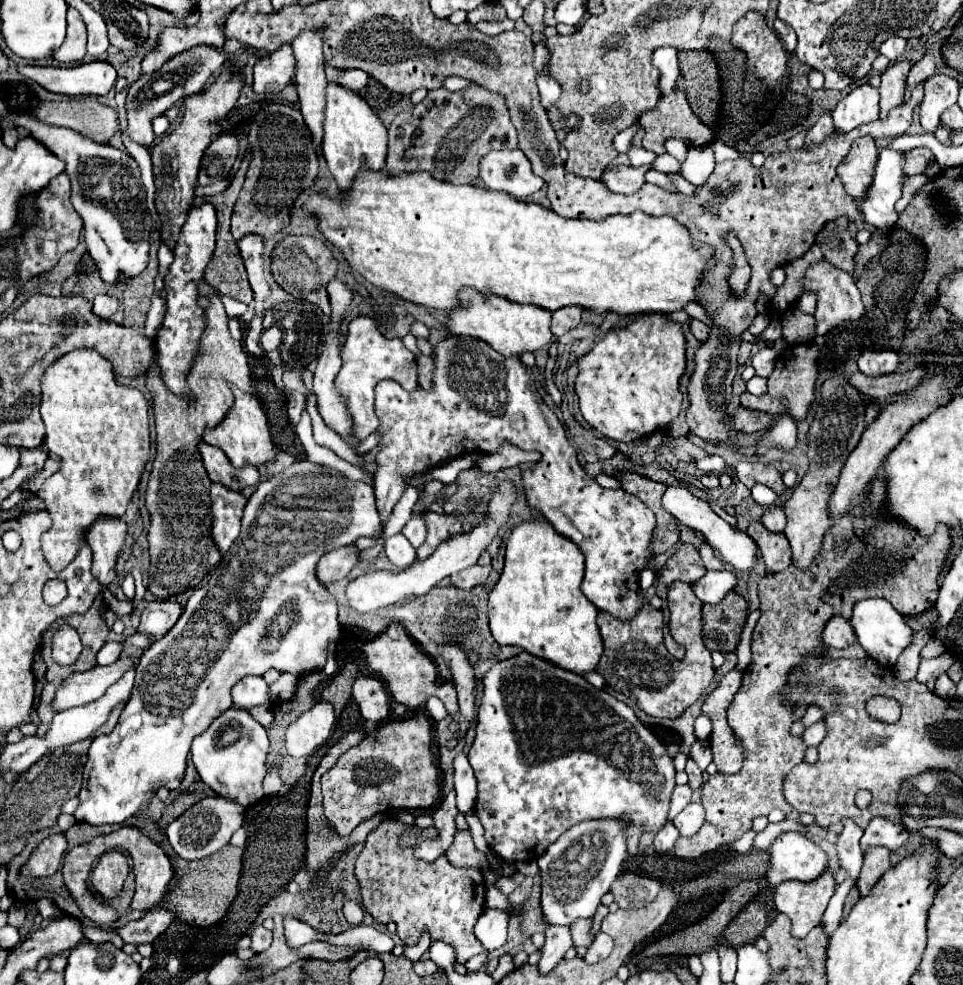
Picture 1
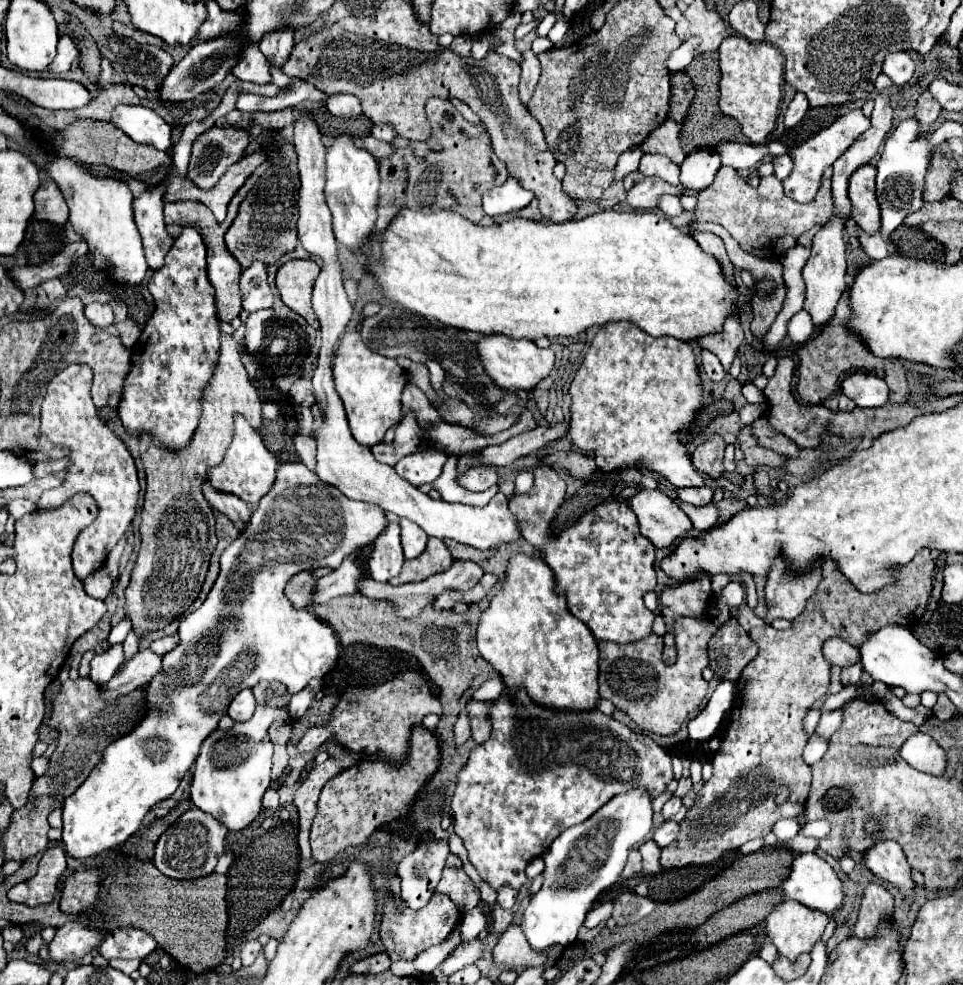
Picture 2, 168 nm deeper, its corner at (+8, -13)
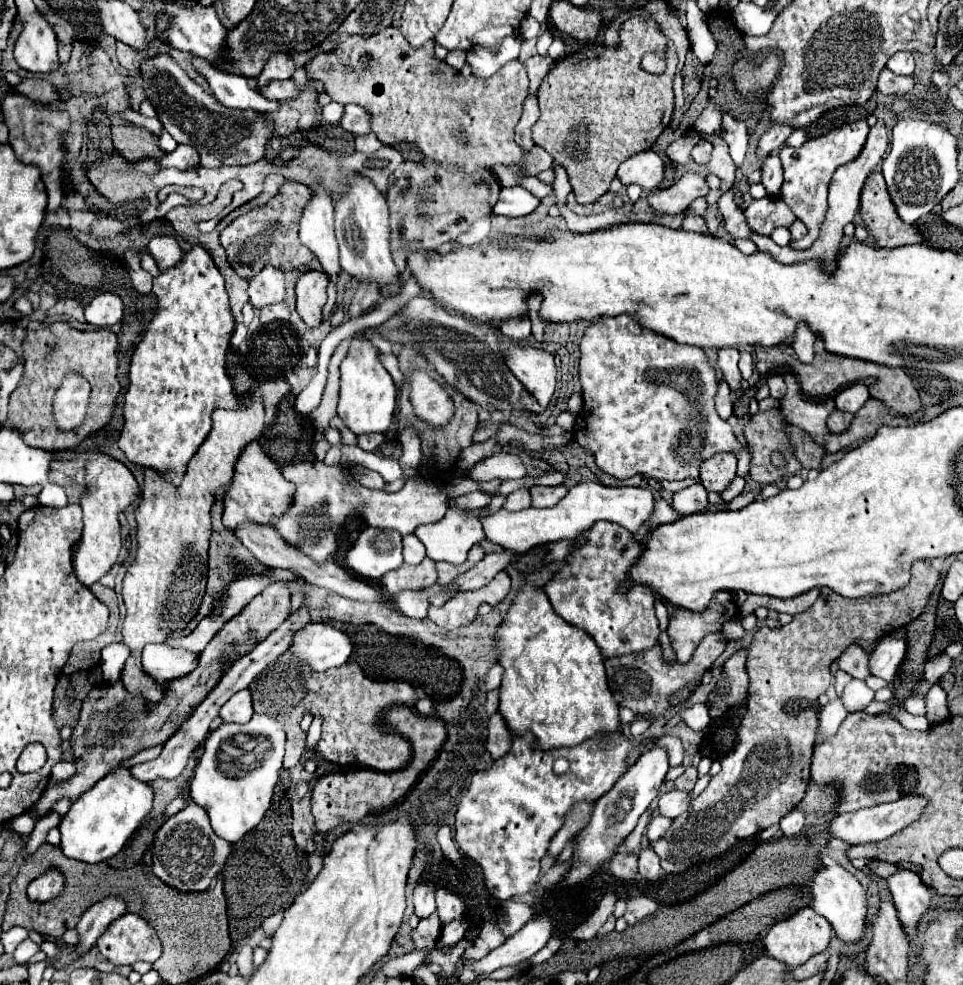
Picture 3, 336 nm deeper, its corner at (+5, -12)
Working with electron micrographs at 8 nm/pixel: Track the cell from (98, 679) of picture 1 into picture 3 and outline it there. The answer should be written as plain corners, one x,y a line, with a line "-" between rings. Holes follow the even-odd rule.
146,645
142,653
144,671
158,681
172,681
190,675
198,667
198,655
186,649
160,645

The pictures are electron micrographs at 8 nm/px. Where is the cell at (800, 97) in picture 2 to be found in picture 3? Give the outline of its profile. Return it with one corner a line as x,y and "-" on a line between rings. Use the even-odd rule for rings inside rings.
774,125
774,127
770,127
770,129
760,137
760,141
758,141
758,149
756,149
756,161
758,161
758,165
760,165
770,153
778,151
778,149
784,145
784,141
790,137
792,131
794,131
794,129
788,127
788,125

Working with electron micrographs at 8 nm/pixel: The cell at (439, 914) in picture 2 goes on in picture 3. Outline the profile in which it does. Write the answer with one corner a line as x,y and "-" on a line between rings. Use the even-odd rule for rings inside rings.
432,913
430,919
422,919
418,929
412,931
412,939
416,949
434,949
434,943
440,937
440,921
438,915

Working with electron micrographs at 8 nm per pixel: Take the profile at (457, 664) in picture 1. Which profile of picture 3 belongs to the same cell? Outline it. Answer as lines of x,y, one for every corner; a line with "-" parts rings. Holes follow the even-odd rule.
494,713
488,725
488,741
486,741
486,749
490,757
492,759
504,757
510,751
510,743
512,743
512,733
508,731
500,713

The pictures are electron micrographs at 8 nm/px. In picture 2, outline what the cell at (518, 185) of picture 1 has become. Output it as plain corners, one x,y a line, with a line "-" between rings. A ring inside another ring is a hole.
507,178
501,186
493,186
483,192
483,210
489,216
507,214
525,208
533,198
533,192
523,188
517,178

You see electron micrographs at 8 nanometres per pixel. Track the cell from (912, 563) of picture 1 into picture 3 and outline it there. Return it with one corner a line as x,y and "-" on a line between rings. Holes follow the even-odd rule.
916,561
912,565
910,583
904,589
892,591
888,595
844,599
838,597
832,589
820,589
818,601
810,609
794,615
792,623
776,629
762,627
754,633
746,659
746,671
750,675
746,701
748,711
742,719
742,725
738,727
738,743
734,751
724,757
722,771
716,775
720,779
712,779
710,785
690,803
690,809
672,821
672,827
666,831
666,835
660,841
652,843
652,849
660,857
662,869
666,873
682,873
702,859
710,859
728,851
736,841
748,839
766,827
778,825
780,819
802,801
806,785
810,781
810,757
816,733
816,711
812,711
812,705
830,685
830,663
840,657
846,645
852,645
858,639
882,639
894,629
916,619
924,611
938,579
940,573
932,565
928,565
926,561

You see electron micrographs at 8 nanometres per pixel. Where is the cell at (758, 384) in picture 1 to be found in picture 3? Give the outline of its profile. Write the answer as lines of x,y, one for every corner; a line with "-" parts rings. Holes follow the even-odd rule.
735,477
732,483
724,490
720,496
725,502
729,502
738,495
742,494
746,480
742,477

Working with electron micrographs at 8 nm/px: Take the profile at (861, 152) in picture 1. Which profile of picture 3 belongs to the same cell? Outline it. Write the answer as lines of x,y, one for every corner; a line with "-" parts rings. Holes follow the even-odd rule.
880,171
870,173
860,197
860,215
866,229
880,247
902,247
922,243
924,237
914,225
908,225
896,213

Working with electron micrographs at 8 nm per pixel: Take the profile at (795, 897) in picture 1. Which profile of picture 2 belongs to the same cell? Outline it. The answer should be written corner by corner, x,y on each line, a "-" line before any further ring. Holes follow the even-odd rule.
785,900
773,906
771,914
765,918
765,930
771,936
773,946
789,960
809,952
815,940
821,938
825,926
827,914
795,900

